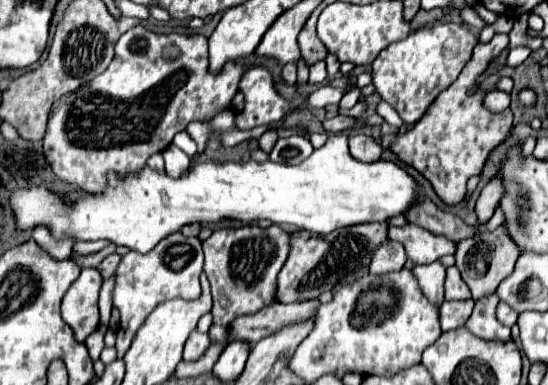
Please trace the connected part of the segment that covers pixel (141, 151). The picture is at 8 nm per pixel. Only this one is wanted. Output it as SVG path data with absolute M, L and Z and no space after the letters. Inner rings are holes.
M135 26L127 30L117 46L115 58L109 68L99 74L93 86L83 86L73 94L65 94L59 98L49 112L47 134L43 138L43 150L53 172L63 180L81 186L85 192L99 192L105 186L105 174L115 170L119 174L129 174L141 170L149 156L163 152L173 136L193 120L207 120L215 116L219 110L231 104L237 82L251 64L227 62L221 72L209 72L207 58L207 38L203 34L155 34L145 30L143 26Z

